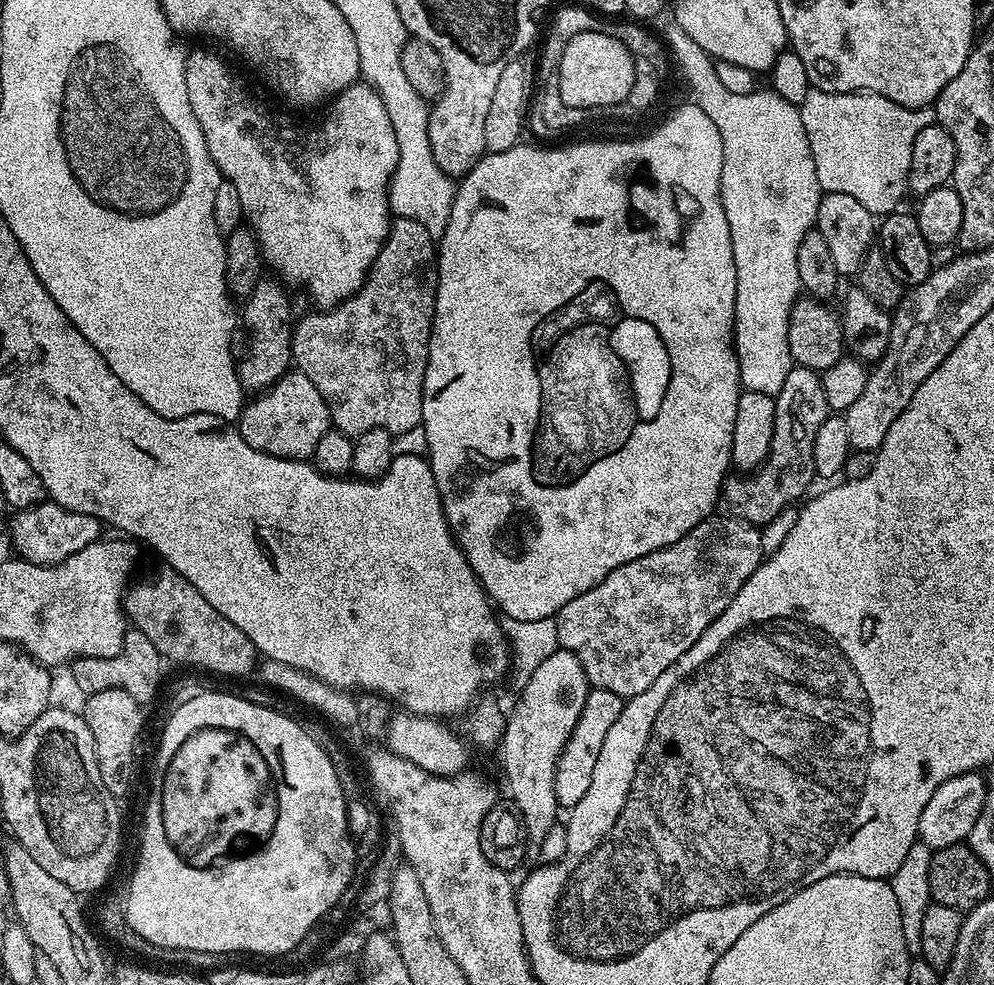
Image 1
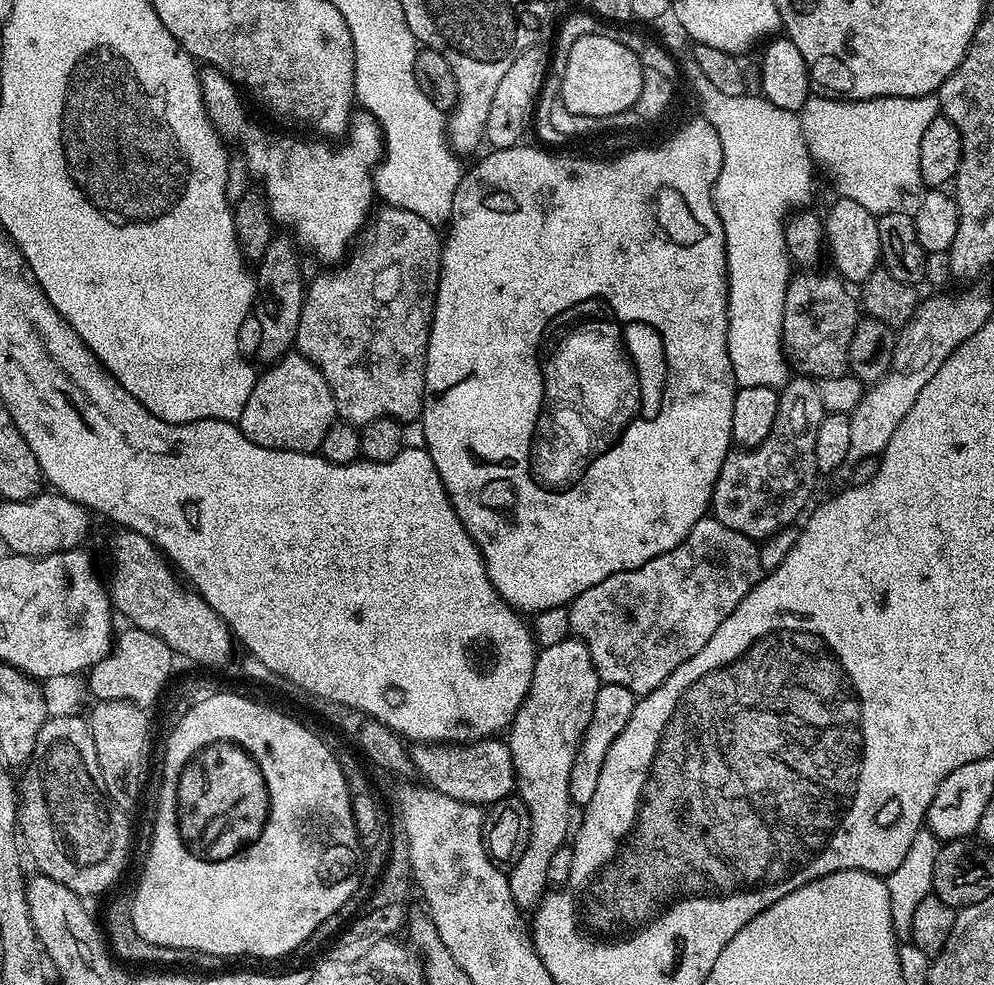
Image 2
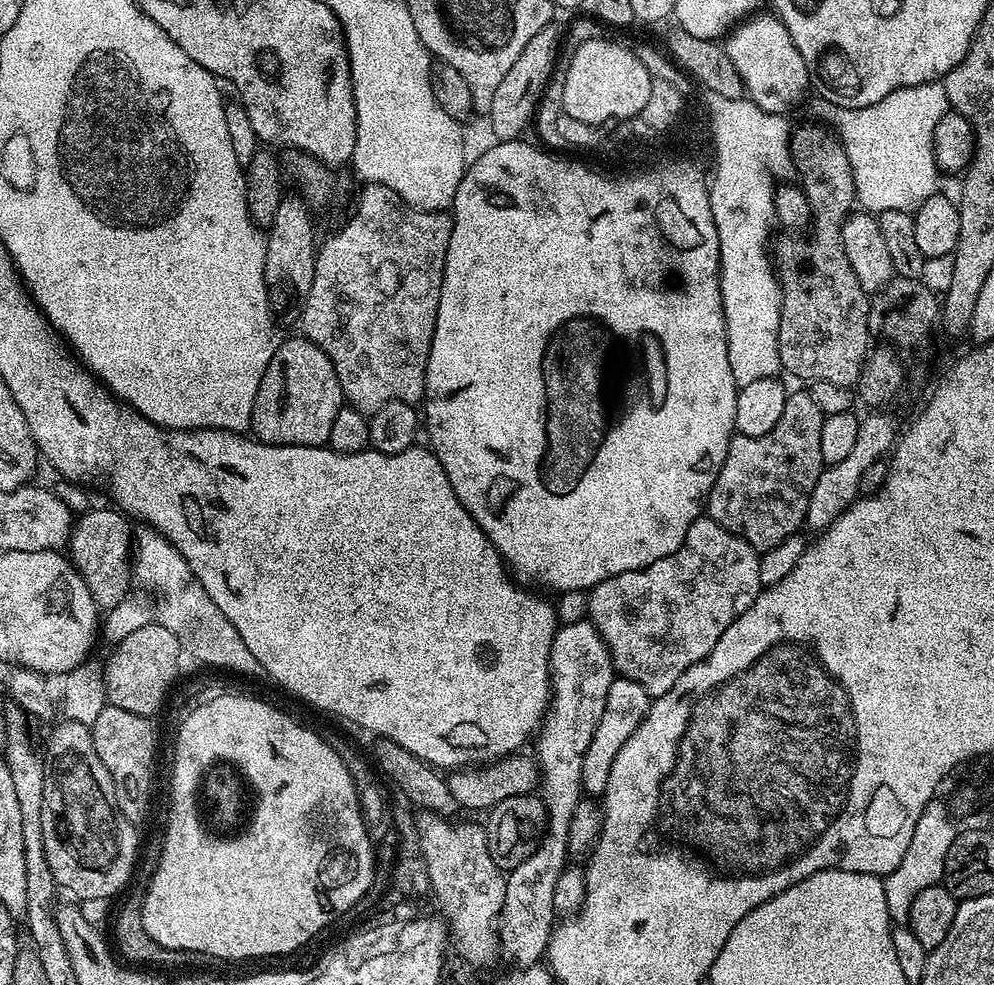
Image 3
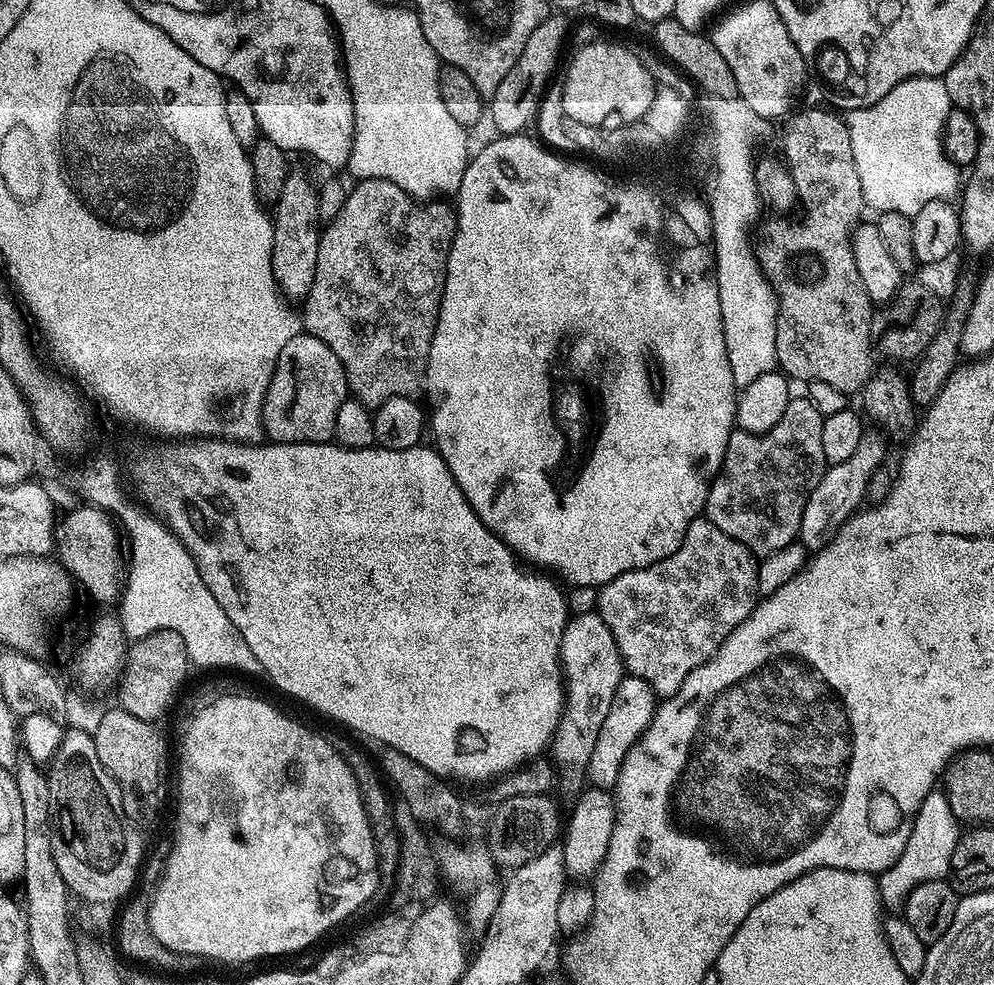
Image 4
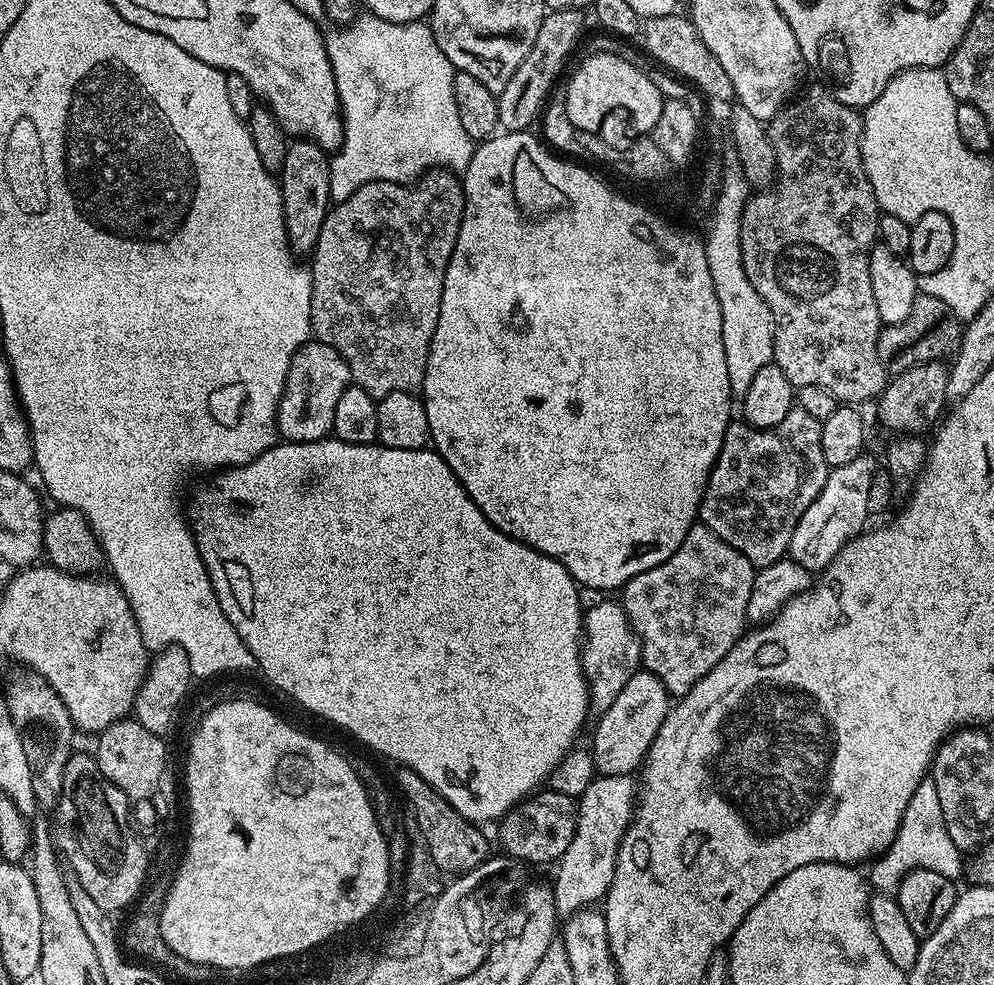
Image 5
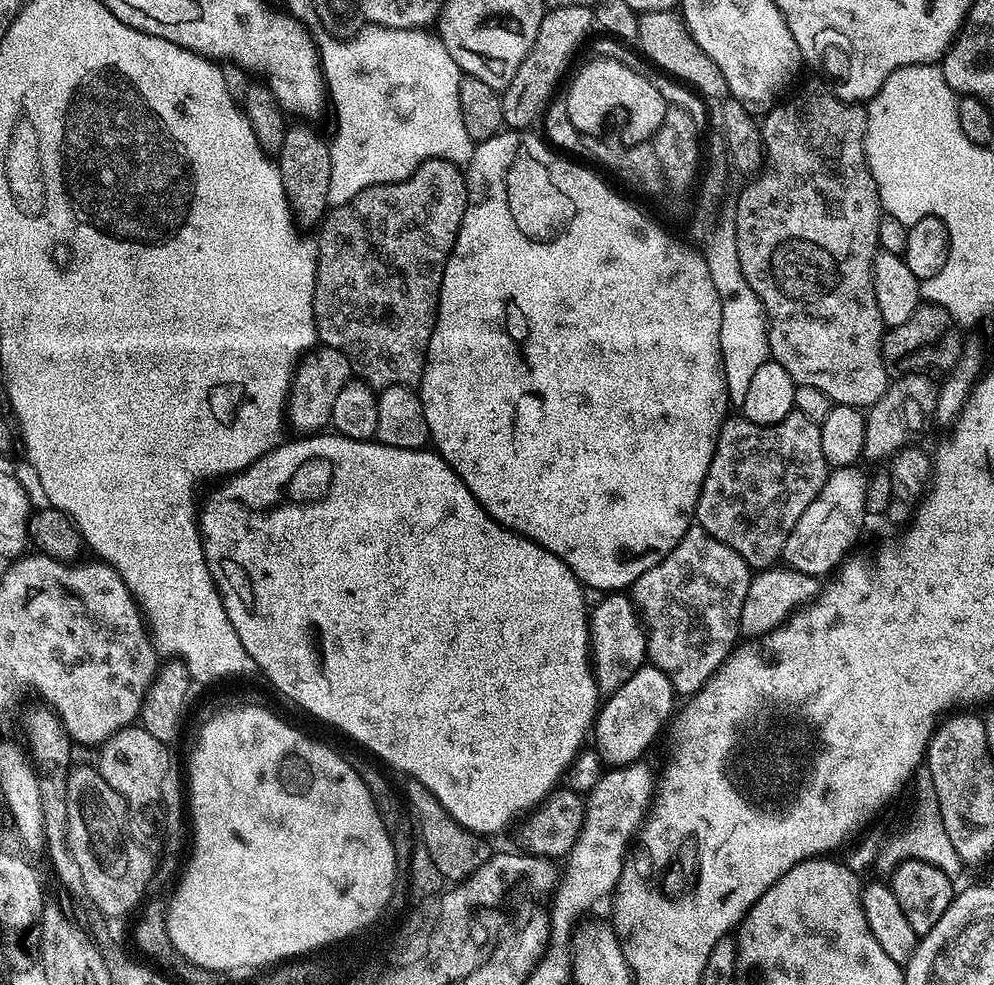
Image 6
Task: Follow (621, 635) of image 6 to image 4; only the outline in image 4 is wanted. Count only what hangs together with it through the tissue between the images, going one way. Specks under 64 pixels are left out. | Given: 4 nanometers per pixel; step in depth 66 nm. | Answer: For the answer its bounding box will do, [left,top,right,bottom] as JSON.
[550,610,625,770]

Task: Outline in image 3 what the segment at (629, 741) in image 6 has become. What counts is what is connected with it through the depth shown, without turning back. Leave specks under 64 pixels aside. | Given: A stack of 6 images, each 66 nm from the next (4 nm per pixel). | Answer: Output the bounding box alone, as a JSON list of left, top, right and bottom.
[580,678,650,797]

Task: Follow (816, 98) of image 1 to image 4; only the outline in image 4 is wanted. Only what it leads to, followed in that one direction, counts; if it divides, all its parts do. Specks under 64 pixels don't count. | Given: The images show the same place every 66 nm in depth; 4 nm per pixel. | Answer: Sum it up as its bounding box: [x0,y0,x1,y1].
[847,76,961,217]

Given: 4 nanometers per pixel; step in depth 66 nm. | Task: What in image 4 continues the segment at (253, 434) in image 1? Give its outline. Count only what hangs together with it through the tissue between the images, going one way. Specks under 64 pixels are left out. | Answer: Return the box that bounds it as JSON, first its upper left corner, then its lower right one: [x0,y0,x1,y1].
[263,334,349,444]

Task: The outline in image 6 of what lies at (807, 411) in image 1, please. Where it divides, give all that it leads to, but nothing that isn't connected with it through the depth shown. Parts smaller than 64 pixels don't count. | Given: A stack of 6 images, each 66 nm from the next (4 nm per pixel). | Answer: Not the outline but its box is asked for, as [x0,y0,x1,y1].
[695,410,830,570]

